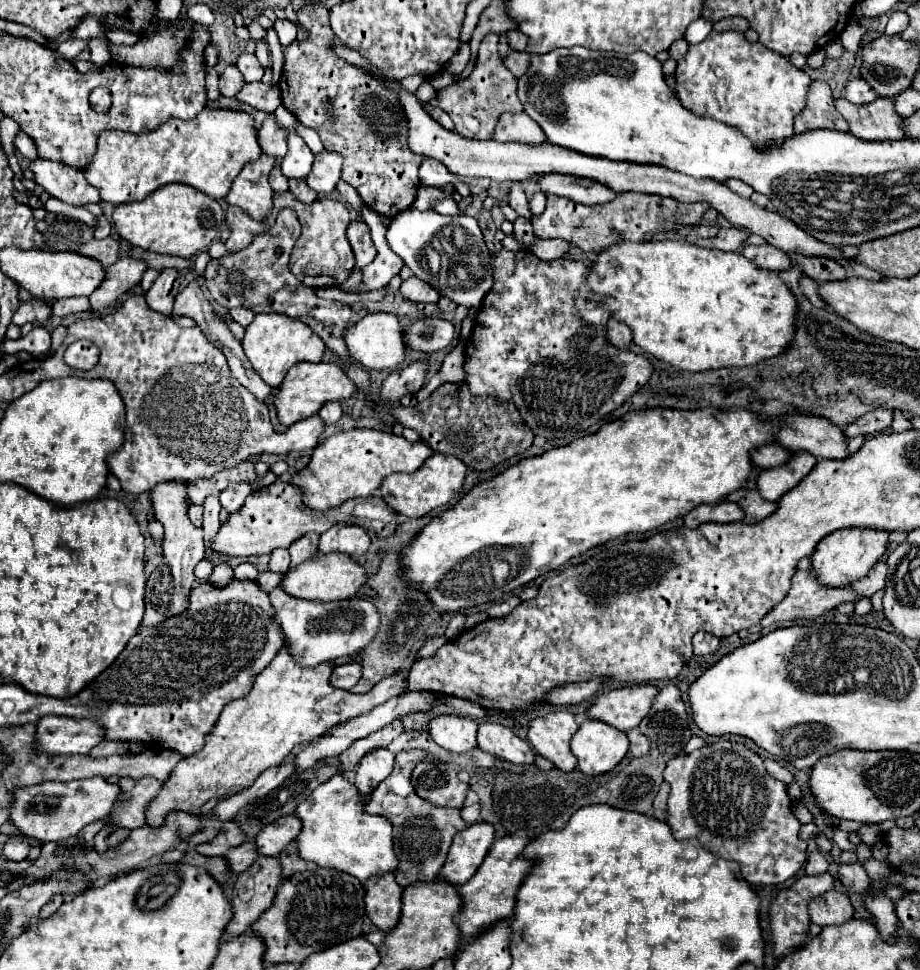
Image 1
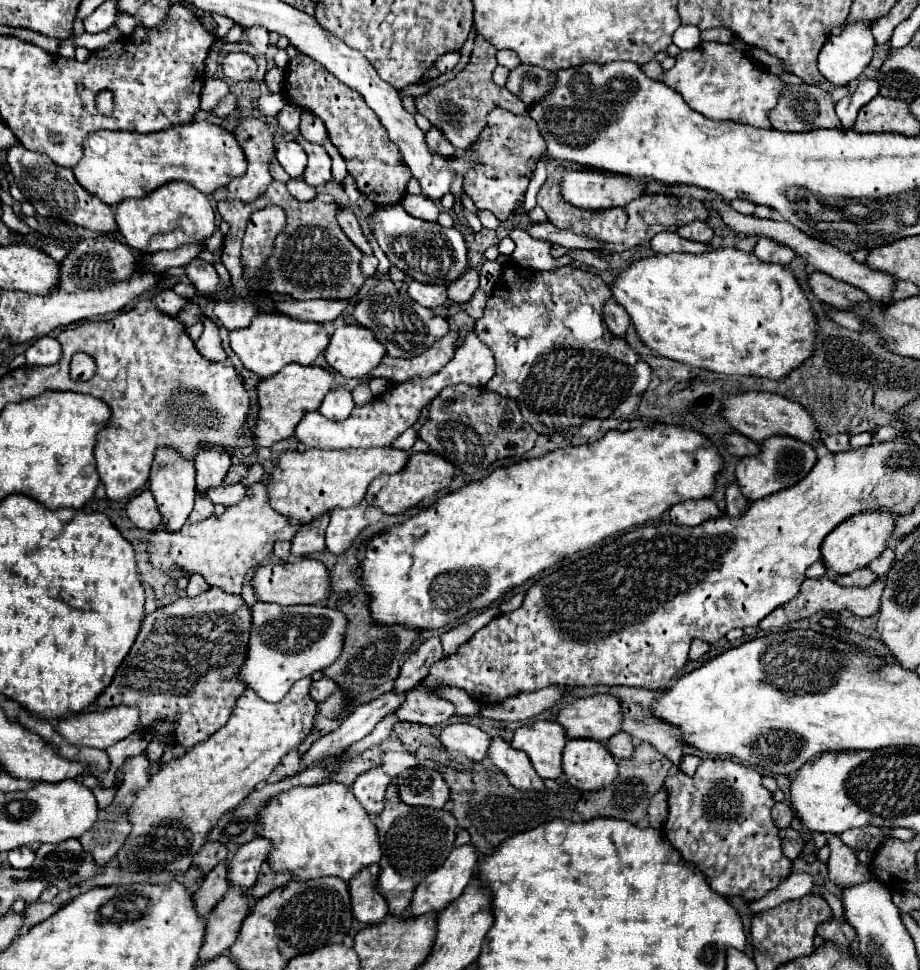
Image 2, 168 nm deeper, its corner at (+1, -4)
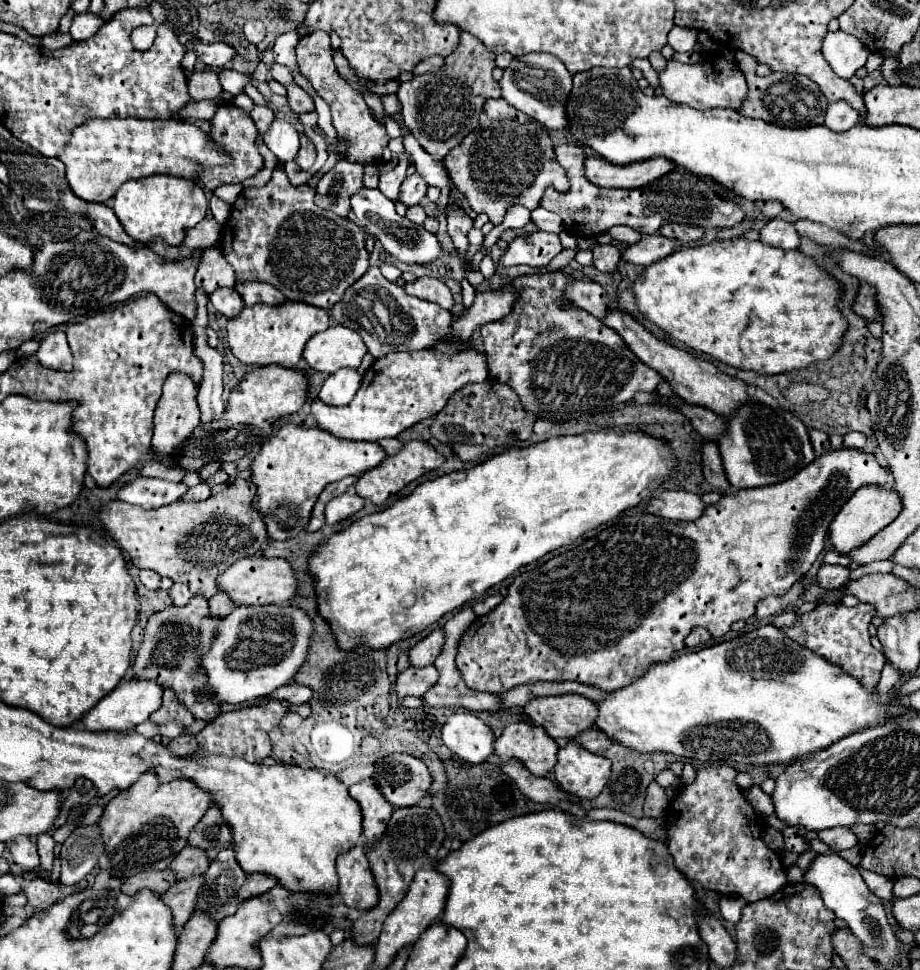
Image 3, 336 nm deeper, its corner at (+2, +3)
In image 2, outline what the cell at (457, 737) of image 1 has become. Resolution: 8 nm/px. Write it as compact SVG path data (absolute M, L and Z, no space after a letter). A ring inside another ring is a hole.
M453 723L441 731L441 743L449 751L465 753L471 761L481 761L487 755L491 737L475 725Z

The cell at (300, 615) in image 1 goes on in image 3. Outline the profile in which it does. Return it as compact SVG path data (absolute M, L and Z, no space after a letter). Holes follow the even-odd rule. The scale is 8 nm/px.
M238 606L218 626L210 652L202 658L218 702L242 704L270 696L288 684L310 652L314 622L298 606Z

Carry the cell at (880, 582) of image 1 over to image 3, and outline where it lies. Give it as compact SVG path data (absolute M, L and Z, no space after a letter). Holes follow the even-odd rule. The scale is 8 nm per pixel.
M822 564L820 570L818 570L818 584L826 590L836 590L840 588L842 584L848 582L852 574L852 568L846 568L846 566L828 566L828 564Z

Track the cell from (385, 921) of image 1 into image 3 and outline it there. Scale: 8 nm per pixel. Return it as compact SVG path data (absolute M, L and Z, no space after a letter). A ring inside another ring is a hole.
M358 844L348 854L340 854L336 872L340 878L338 892L348 908L370 910L378 904L378 888L374 886L364 846Z

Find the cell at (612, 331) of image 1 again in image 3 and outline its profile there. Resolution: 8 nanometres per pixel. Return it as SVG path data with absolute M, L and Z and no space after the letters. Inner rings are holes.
M574 282L566 290L566 298L570 298L578 308L588 310L600 320L606 318L610 308L610 296L598 282Z

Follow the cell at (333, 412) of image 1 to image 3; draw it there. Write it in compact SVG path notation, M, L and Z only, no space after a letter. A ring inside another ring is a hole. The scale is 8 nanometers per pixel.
M338 370L326 378L318 398L328 406L346 406L358 392L360 382L362 378L356 370Z

